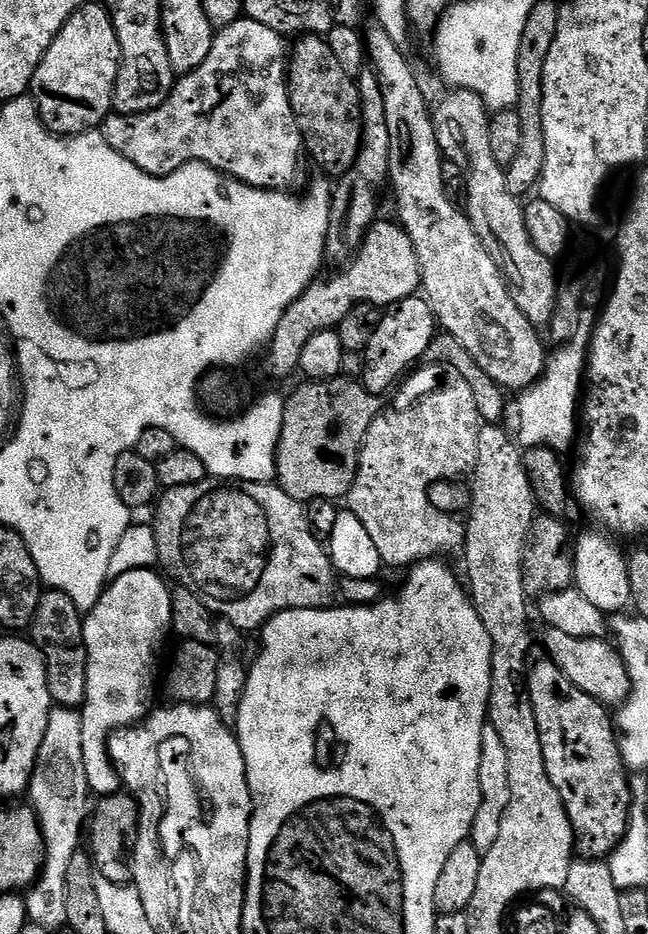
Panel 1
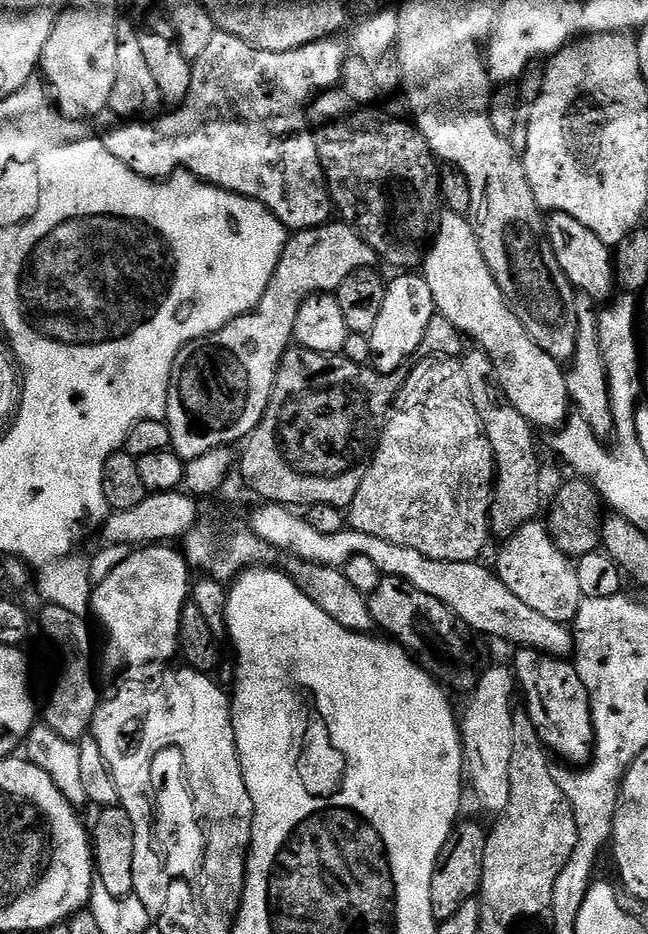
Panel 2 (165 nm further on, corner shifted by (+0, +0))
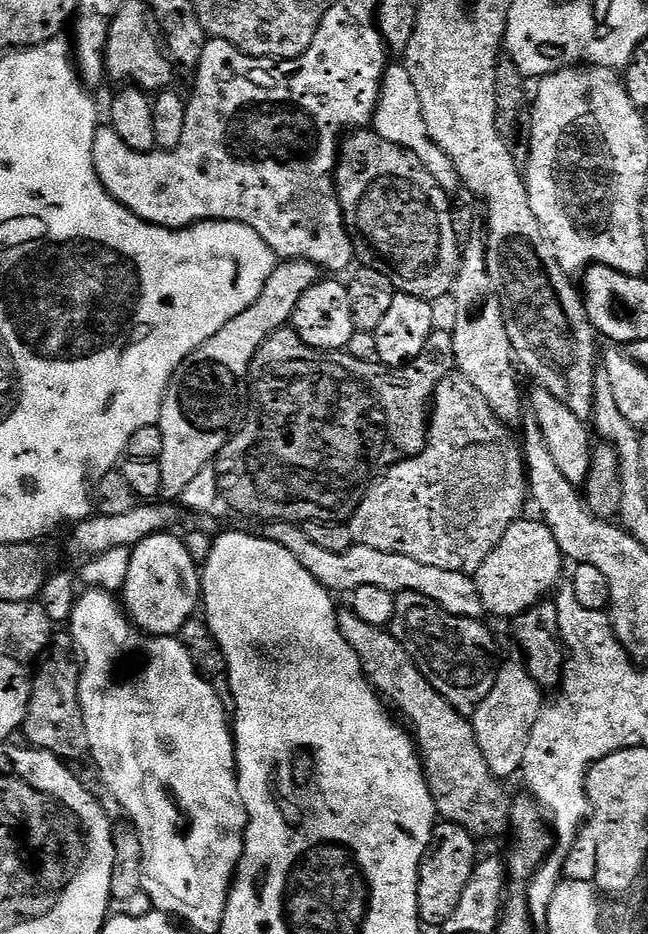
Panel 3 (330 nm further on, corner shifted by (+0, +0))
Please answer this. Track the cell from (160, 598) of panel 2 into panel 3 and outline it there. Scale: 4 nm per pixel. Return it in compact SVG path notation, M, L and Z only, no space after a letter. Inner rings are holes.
M176 534L148 536L132 548L130 574L122 589L123 607L135 627L149 636L176 636L202 604L202 576Z

